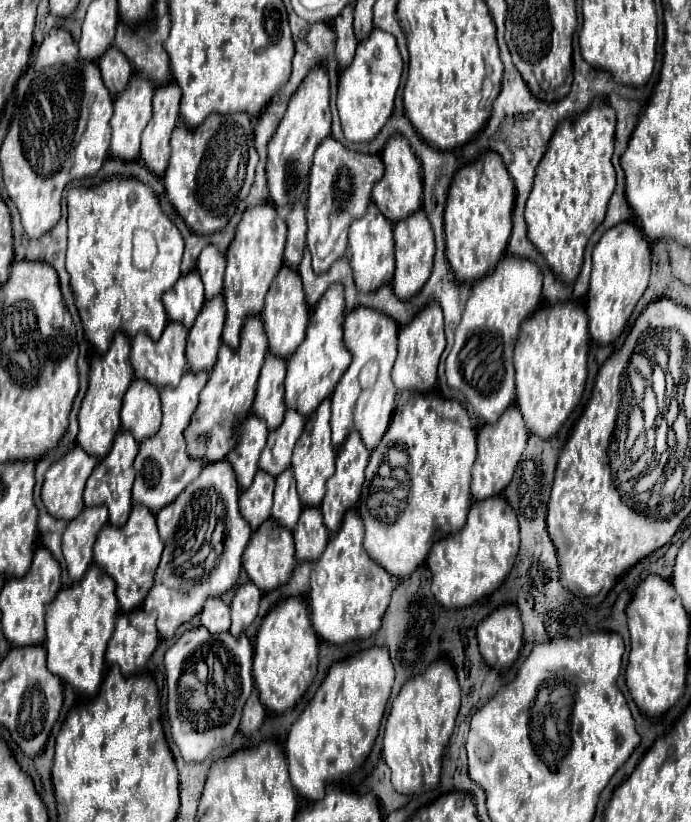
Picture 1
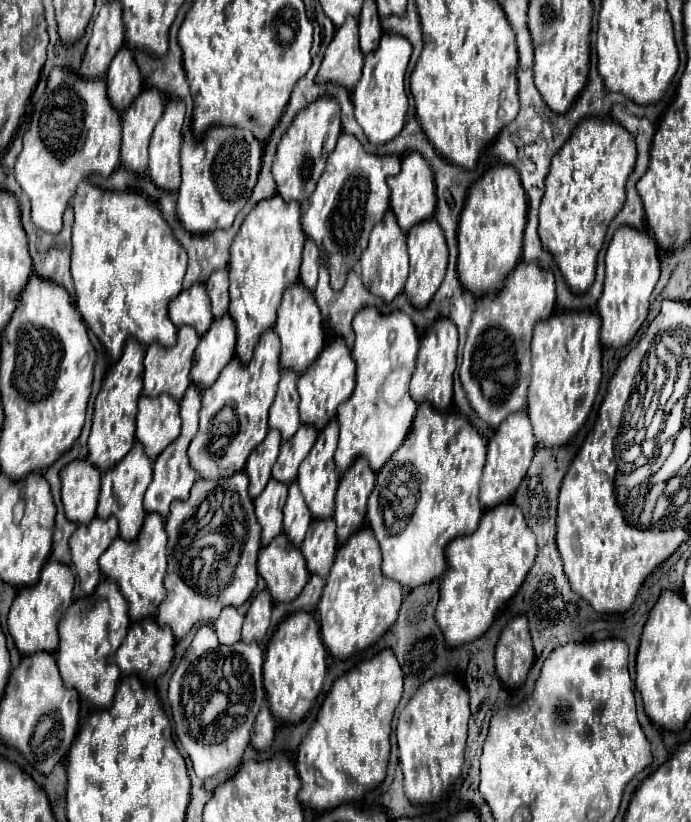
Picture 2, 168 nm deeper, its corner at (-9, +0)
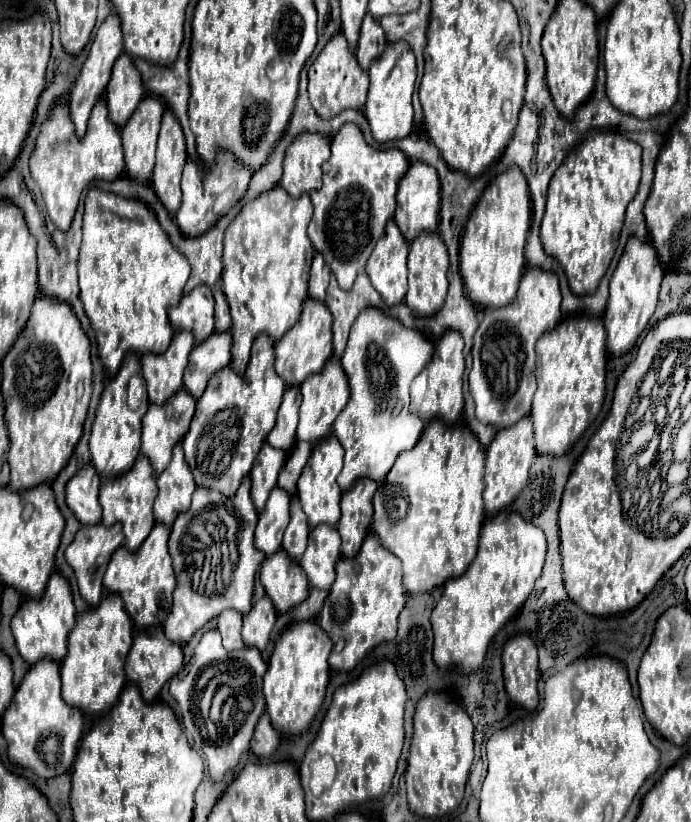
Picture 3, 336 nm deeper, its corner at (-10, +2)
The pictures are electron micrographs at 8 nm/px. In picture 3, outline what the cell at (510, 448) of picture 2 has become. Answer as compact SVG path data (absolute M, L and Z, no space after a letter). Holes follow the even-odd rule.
M529 416L525 420L519 420L517 424L503 428L497 432L495 440L487 448L487 458L485 458L485 512L489 516L495 516L503 508L511 506L513 500L519 496L519 492L525 488L527 478L529 478L529 468L533 460L537 458L535 450L535 440L533 440L533 422Z

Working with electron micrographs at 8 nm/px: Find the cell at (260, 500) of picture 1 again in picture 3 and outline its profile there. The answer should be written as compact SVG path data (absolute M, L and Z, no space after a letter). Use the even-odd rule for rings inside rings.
M273 488L265 512L259 514L259 524L255 530L255 546L265 556L281 550L281 540L285 526L289 524L289 502L291 498L281 488Z

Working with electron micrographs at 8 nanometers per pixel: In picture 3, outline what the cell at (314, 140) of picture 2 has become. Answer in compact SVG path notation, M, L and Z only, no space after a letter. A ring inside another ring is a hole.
M299 134L287 148L281 186L289 196L321 188L321 166L329 158L329 140L321 134Z

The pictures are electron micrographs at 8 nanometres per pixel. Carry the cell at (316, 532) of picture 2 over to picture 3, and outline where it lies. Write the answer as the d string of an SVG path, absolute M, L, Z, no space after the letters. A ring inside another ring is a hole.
M319 524L309 532L307 550L299 562L311 588L329 590L335 580L335 564L341 560L341 536L337 528Z

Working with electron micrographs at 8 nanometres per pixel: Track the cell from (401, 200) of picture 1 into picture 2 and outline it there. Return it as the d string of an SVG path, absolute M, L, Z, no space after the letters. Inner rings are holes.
M408 152L402 158L402 170L396 178L388 178L388 188L390 188L390 208L396 214L398 226L404 232L408 232L416 222L422 222L424 218L434 216L434 208L436 208L434 174L428 162L418 152Z

